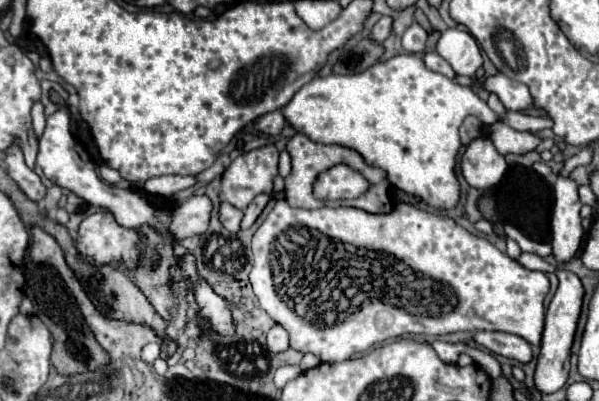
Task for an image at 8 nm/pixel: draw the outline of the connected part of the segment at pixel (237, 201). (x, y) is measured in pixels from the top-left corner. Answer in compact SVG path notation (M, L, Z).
M265 145L239 155L221 175L223 201L237 209L247 209L259 193L271 193L273 179L277 177L277 161L279 151L275 145Z

